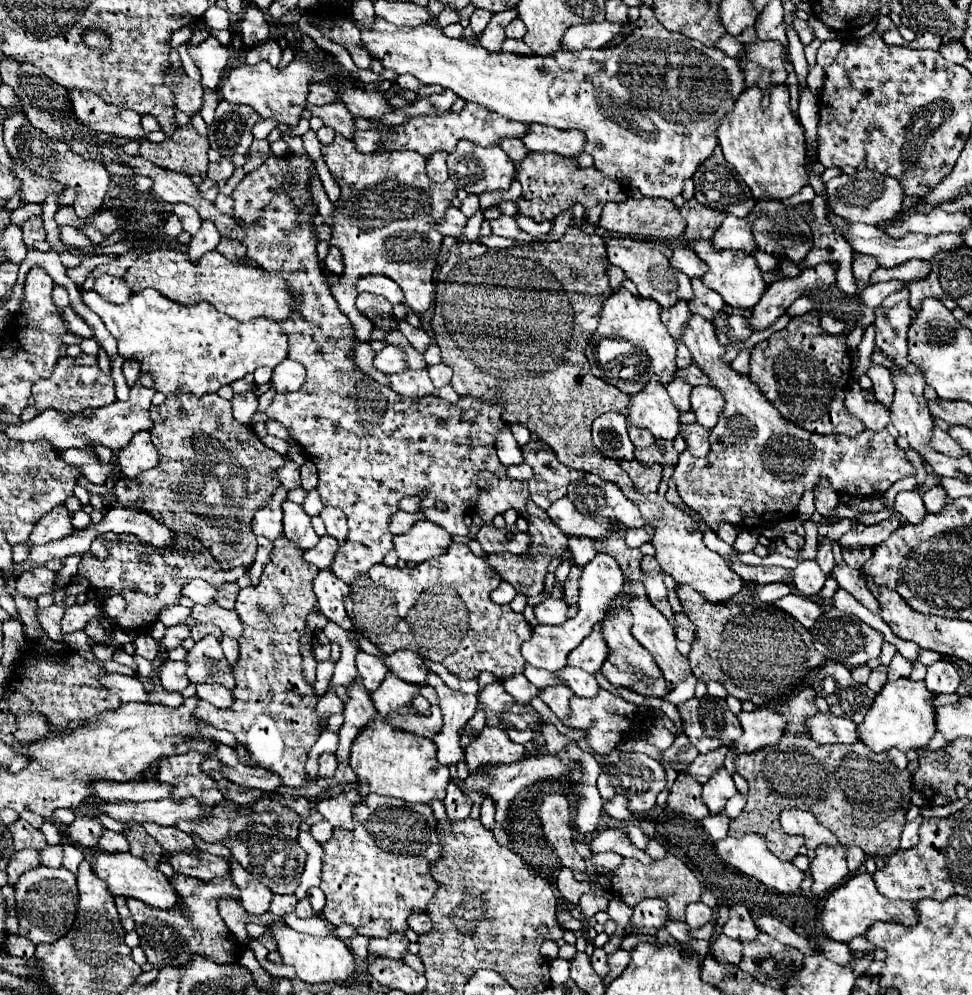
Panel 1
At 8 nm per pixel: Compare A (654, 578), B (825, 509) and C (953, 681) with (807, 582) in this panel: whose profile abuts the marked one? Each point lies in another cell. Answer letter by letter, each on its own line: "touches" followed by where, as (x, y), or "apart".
A: apart
B: apart
C: apart

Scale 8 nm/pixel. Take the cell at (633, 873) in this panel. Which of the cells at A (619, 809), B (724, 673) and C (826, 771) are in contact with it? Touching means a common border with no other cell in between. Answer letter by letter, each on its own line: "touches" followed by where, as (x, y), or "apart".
A: apart
B: apart
C: apart

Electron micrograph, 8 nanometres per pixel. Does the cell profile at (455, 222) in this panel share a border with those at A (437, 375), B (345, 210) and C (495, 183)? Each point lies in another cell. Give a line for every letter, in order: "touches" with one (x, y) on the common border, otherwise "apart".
A: apart
B: touches (440, 221)
C: apart

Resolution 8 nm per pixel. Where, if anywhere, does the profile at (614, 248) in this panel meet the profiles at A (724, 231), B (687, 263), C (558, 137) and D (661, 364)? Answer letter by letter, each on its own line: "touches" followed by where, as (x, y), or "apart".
A: apart
B: touches (674, 267)
C: apart
D: touches (651, 299)

